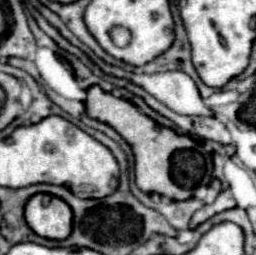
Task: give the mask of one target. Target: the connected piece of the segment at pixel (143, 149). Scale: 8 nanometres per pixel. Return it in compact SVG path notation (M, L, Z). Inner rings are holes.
M92 85L88 89L86 113L88 113L88 117L110 125L124 141L128 141L128 145L132 147L134 157L136 157L136 185L144 193L158 193L158 195L170 197L174 201L190 199L190 195L194 193L192 189L198 185L198 181L172 181L170 157L172 157L174 151L192 149L196 145L196 141L192 137L178 135L172 129L158 125L156 121L146 117L142 111L138 111L132 103L128 103L126 99L118 99L110 93L104 93L98 85Z

